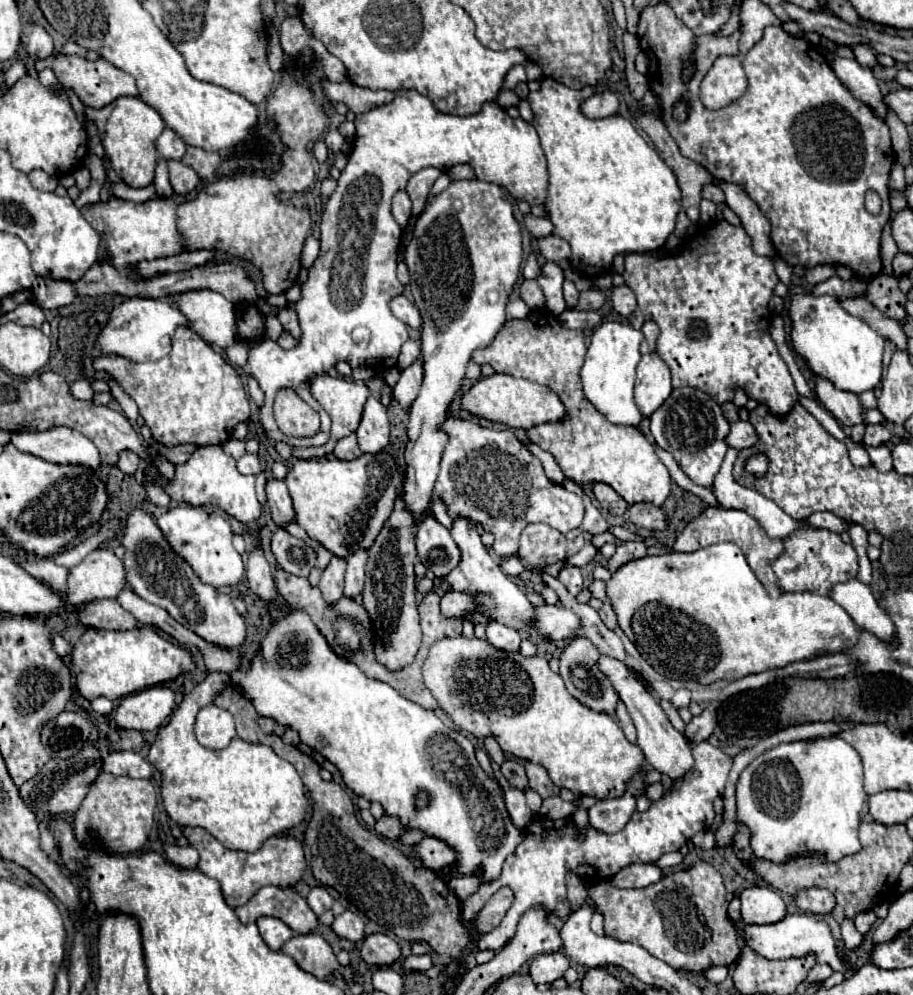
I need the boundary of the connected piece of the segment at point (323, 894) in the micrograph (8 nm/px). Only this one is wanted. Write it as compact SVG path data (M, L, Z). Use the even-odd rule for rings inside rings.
M315 886L315 888L311 888L311 892L307 896L307 902L313 908L313 912L319 916L319 914L323 914L325 910L331 908L333 898L329 896L329 892L323 886Z

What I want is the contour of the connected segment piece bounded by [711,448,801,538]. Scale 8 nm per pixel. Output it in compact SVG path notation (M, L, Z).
M729 448L727 454L725 454L725 460L723 460L723 464L721 464L721 470L719 470L719 474L717 474L715 482L713 482L713 488L711 488L711 490L713 490L719 506L721 506L721 508L745 510L747 514L751 514L751 516L761 524L761 528L763 528L763 530L767 532L767 536L771 536L771 538L785 538L785 536L791 534L795 528L799 528L801 522L789 518L775 502L771 502L769 498L761 496L757 490L751 490L751 488L747 488L747 486L741 486L739 482L735 482L735 478L731 476L731 468L733 468L735 458L737 458L737 450L735 450L735 448Z

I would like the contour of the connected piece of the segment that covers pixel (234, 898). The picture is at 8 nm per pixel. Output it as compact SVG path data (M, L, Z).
M187 826L183 830L183 834L191 842L191 846L199 850L199 866L197 868L221 884L225 902L231 908L237 908L237 906L243 906L245 902L249 902L249 898L261 886L269 886L269 884L271 886L293 886L305 870L303 846L295 838L273 836L261 846L261 850L249 854L249 852L237 852L237 850L225 848L215 836L211 836L203 828L189 828Z

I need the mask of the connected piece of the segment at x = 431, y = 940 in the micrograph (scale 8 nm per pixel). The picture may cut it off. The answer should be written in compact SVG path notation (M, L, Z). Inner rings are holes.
M225 688L217 696L215 704L233 714L237 724L237 736L241 740L269 746L271 750L275 750L277 756L293 764L293 768L303 778L303 784L307 786L313 800L313 818L305 830L305 844L311 850L311 872L317 882L335 888L361 914L365 914L371 922L379 924L387 932L393 932L395 936L407 942L427 942L431 950L445 958L457 956L473 940L475 934L487 934L499 926L499 922L511 908L511 890L501 888L499 892L495 892L475 916L475 922L463 924L461 902L447 888L445 880L441 880L437 872L429 868L415 866L413 860L409 860L389 840L383 842L379 836L375 838L371 830L361 826L355 814L355 806L345 794L345 790L335 782L321 780L319 764L311 756L303 754L295 746L283 744L283 740L275 734L265 736L259 730L255 708L237 688Z

